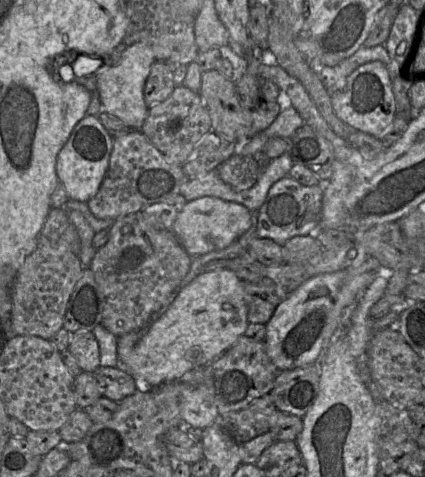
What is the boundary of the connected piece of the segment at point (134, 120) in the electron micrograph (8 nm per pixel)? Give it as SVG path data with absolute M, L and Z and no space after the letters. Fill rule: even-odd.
M136 42L128 46L121 55L120 60L112 64L101 64L100 60L94 59L95 64L100 67L95 71L96 89L99 92L101 101L100 112L105 111L116 116L131 130L140 130L150 109L144 100L144 86L151 65L155 61L152 49L142 42Z

